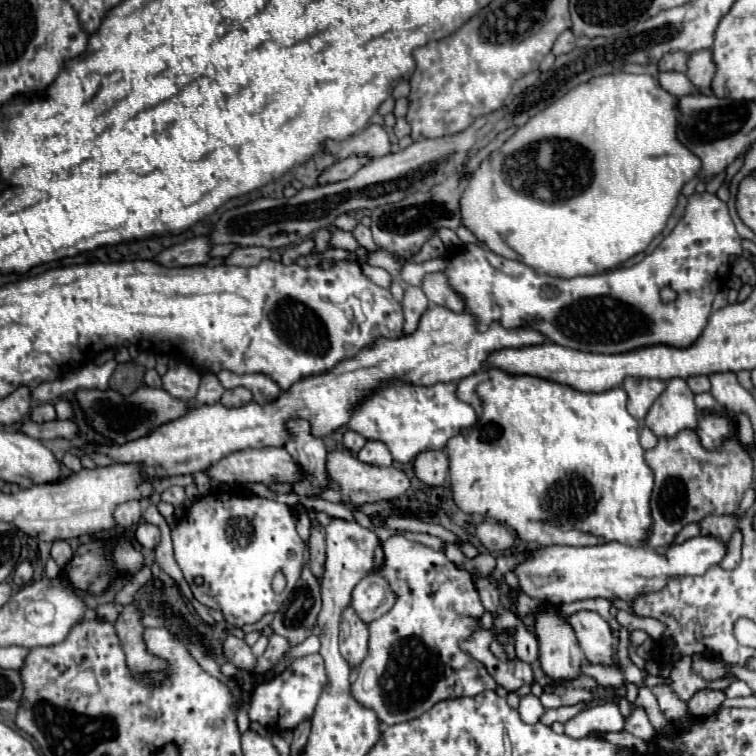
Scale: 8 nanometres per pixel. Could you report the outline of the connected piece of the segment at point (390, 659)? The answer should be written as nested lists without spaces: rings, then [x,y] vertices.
[[[391,536],[381,546],[385,562],[373,572],[389,582],[389,588],[397,598],[387,614],[369,624],[369,654],[359,668],[357,680],[351,684],[353,698],[361,706],[375,710],[381,724],[391,726],[419,718],[441,700],[449,700],[453,696],[477,696],[483,690],[495,690],[497,682],[487,668],[459,648],[459,640],[471,638],[485,614],[471,574],[449,562],[443,552],[435,552],[419,542],[409,542],[403,536]]]

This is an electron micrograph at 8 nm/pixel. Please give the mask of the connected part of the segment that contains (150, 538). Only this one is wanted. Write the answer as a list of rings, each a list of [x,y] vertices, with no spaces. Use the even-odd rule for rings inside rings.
[[[143,522],[143,524],[139,524],[137,530],[135,530],[135,540],[137,540],[143,548],[147,548],[147,550],[155,548],[155,546],[159,544],[159,538],[161,538],[161,530],[159,530],[157,526],[153,526],[153,524]]]

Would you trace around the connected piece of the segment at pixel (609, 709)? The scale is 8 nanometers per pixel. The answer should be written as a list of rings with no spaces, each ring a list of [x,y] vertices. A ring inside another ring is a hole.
[[[603,702],[581,710],[575,718],[565,722],[565,734],[571,738],[585,738],[587,732],[617,732],[619,730],[619,708],[615,702]]]

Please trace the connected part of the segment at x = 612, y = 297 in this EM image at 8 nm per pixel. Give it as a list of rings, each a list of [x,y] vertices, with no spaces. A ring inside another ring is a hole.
[[[703,192],[693,194],[689,198],[687,210],[681,222],[673,228],[673,232],[665,236],[665,240],[651,254],[647,254],[639,264],[631,268],[619,268],[613,272],[593,276],[553,278],[547,274],[537,274],[531,266],[523,262],[499,258],[489,250],[483,250],[483,246],[465,244],[455,250],[445,274],[449,276],[449,280],[453,280],[453,288],[457,288],[461,296],[465,296],[467,312],[477,312],[477,316],[481,316],[481,324],[497,320],[503,328],[531,326],[559,346],[597,354],[625,354],[631,350],[659,344],[673,348],[689,348],[701,336],[709,320],[713,298],[719,292],[723,278],[729,274],[729,256],[741,254],[743,248],[739,244],[735,224],[729,218],[727,204],[721,202],[715,194]],[[663,286],[669,286],[677,292],[677,298],[669,304],[663,304],[659,298]]]

